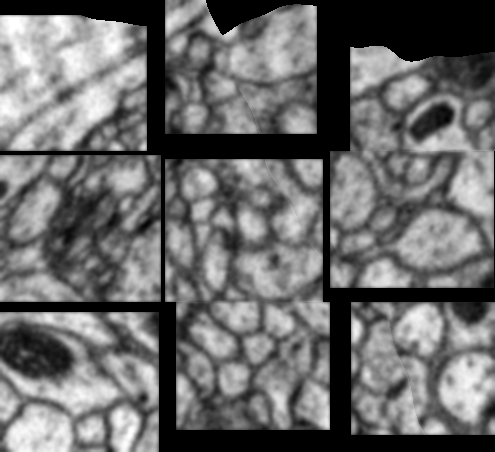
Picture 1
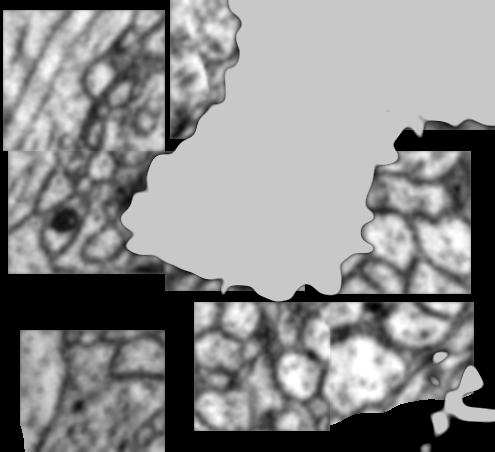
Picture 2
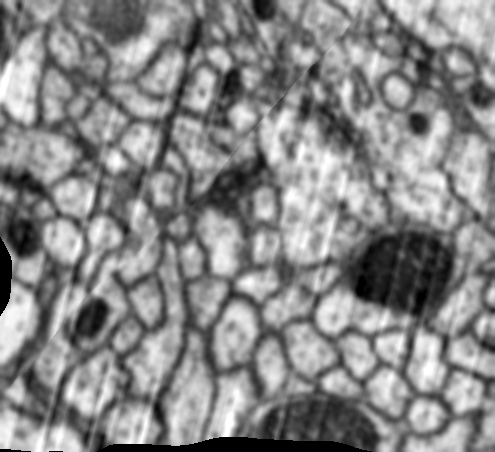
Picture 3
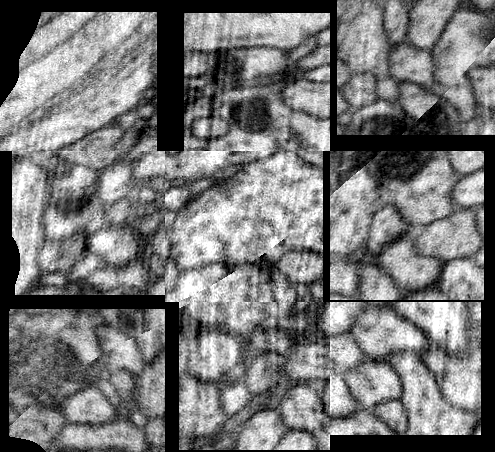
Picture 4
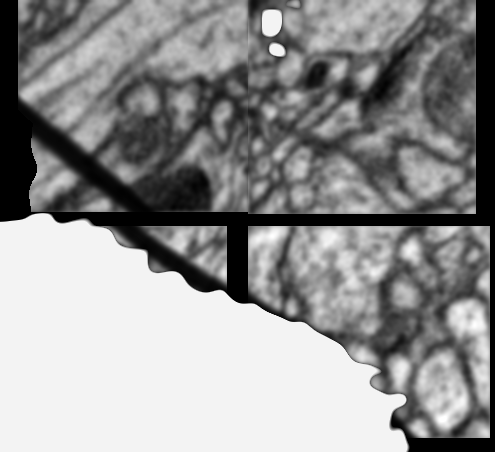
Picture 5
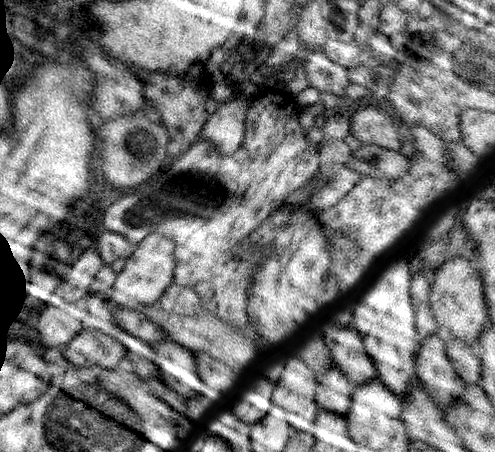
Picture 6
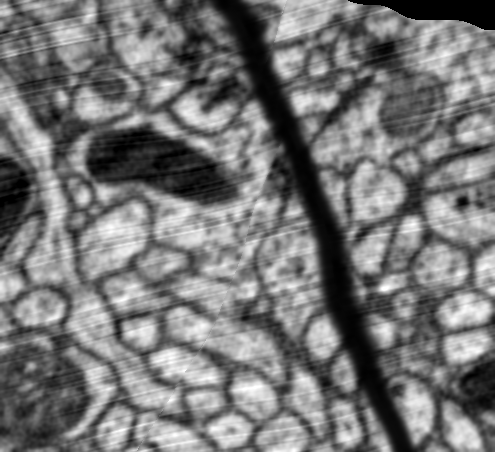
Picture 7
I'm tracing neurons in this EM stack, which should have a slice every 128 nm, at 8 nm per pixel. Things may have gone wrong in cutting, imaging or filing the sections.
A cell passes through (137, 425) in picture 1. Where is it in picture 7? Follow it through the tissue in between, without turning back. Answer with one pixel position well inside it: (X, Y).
(232, 429)

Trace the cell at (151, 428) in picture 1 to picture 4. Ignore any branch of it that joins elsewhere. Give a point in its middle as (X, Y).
(455, 235)

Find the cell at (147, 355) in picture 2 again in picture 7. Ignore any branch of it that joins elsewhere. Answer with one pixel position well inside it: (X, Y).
(374, 194)

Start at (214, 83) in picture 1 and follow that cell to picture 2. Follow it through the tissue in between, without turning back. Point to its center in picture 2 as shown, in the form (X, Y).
(102, 248)

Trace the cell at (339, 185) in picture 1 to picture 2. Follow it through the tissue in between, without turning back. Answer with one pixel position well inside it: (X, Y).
(214, 349)

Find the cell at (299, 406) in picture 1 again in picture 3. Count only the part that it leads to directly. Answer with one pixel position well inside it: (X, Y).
(151, 366)

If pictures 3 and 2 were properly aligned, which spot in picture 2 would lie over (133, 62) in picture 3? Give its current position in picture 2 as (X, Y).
(154, 388)

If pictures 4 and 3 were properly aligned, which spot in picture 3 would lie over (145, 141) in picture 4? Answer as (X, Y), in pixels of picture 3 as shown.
(375, 51)

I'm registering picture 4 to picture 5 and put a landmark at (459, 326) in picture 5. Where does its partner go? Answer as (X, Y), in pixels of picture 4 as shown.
(310, 407)

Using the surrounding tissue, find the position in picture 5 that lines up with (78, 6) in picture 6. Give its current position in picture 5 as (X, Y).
(106, 6)

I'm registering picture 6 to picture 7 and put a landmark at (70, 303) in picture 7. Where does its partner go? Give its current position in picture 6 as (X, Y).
(127, 341)

